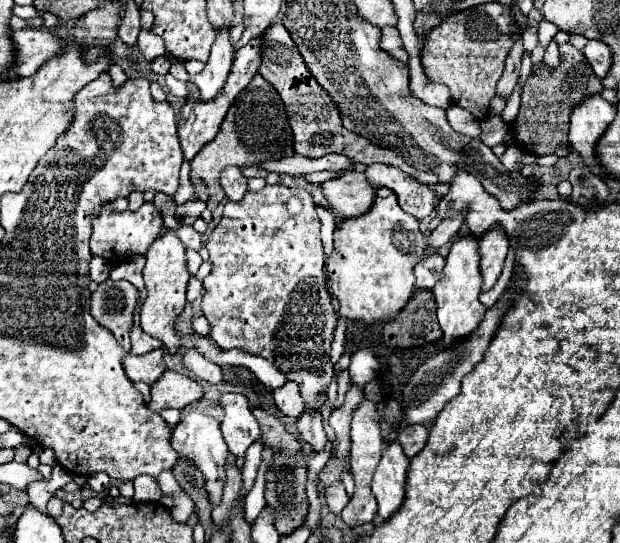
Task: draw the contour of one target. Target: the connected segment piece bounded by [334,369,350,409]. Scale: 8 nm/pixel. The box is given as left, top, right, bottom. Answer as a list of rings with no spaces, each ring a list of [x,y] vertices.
[[[345,369],[338,374],[338,390],[337,390],[337,401],[334,405],[334,409],[340,407],[342,405],[345,395],[350,386],[350,378],[348,374],[348,370]]]

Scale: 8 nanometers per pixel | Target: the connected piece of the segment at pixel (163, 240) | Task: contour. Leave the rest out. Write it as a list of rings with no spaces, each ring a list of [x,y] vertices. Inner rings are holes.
[[[166,229],[162,237],[156,237],[146,253],[146,267],[144,267],[144,283],[148,297],[140,311],[140,327],[150,333],[152,337],[160,339],[164,347],[168,347],[170,353],[176,353],[182,345],[182,339],[174,331],[174,319],[182,313],[186,305],[186,285],[190,279],[188,267],[186,267],[186,245],[176,235],[176,229]]]

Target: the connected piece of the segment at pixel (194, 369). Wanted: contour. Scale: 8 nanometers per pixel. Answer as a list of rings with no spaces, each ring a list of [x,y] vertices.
[[[186,349],[182,355],[182,365],[192,373],[192,377],[202,379],[202,381],[210,381],[210,383],[220,383],[224,373],[222,367],[214,365],[212,361],[204,359],[196,349]]]

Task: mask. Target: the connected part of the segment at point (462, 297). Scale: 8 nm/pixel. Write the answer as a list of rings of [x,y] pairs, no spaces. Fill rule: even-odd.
[[[462,235],[458,237],[450,253],[446,257],[446,265],[442,273],[438,273],[438,283],[434,285],[432,293],[436,297],[438,305],[438,323],[444,331],[444,345],[452,345],[454,341],[470,335],[478,327],[478,323],[484,319],[484,305],[480,303],[482,293],[482,277],[480,277],[480,239],[478,235]]]

